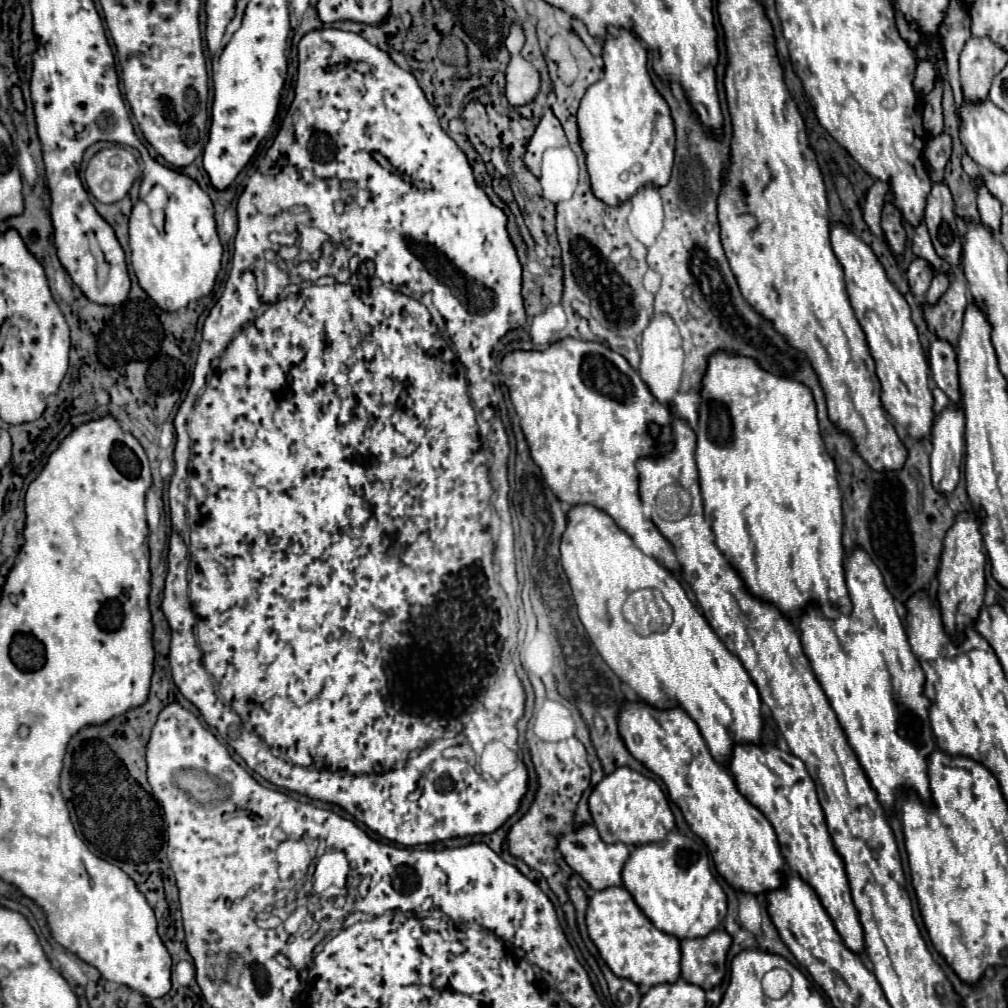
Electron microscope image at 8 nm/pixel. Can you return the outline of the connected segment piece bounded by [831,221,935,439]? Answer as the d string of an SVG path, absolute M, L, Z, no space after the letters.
M831 225L831 245L845 271L845 283L851 307L867 337L869 353L875 361L875 373L881 383L883 409L893 417L909 439L929 439L935 419L933 397L929 389L929 365L925 351L919 343L917 327L911 321L911 309L897 287L889 281L881 261L873 249L863 243L849 225Z

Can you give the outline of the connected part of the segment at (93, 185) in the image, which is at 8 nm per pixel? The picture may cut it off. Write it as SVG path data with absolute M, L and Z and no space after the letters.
M123 147L101 149L87 165L85 183L89 193L101 203L121 201L137 179L137 161Z

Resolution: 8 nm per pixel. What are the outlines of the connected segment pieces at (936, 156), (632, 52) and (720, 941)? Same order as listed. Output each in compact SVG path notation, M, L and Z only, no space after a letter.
M947 133L933 137L925 147L925 157L929 159L931 167L941 175L947 161L951 159L951 137Z
M607 29L603 61L605 79L587 89L577 111L577 121L593 195L607 205L619 205L647 183L661 187L669 181L675 151L675 127L669 105L655 89L649 75L647 49L631 29Z
M727 931L681 941L681 977L703 989L713 989L725 977L725 957L731 945Z

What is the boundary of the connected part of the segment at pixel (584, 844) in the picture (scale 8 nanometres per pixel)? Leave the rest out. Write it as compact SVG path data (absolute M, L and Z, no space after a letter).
M581 825L579 829L559 835L557 849L563 855L565 863L573 871L577 871L589 883L591 889L599 891L599 889L607 889L613 885L621 885L621 869L629 857L629 847L625 843L605 843L605 841L601 841L601 837L593 825Z

